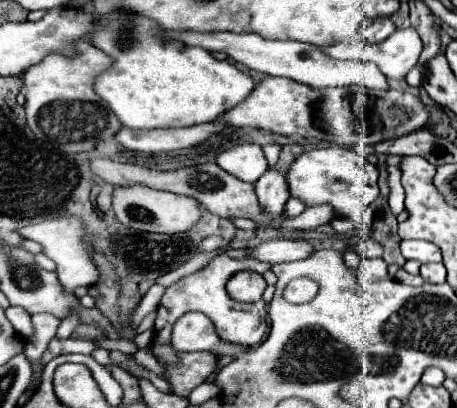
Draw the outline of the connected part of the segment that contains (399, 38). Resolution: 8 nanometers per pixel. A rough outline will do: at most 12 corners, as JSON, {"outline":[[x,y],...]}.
{"outline":[[397,28],[377,46],[333,44],[333,58],[375,62],[389,80],[405,80],[423,42]]}

